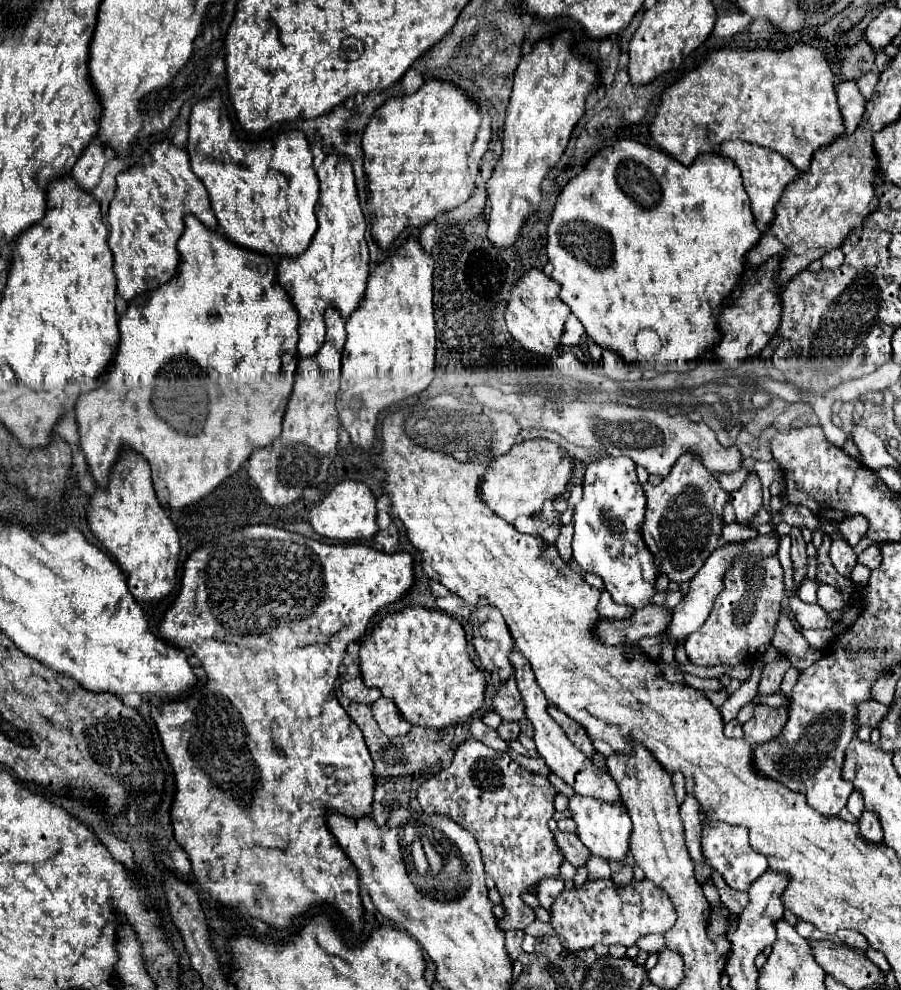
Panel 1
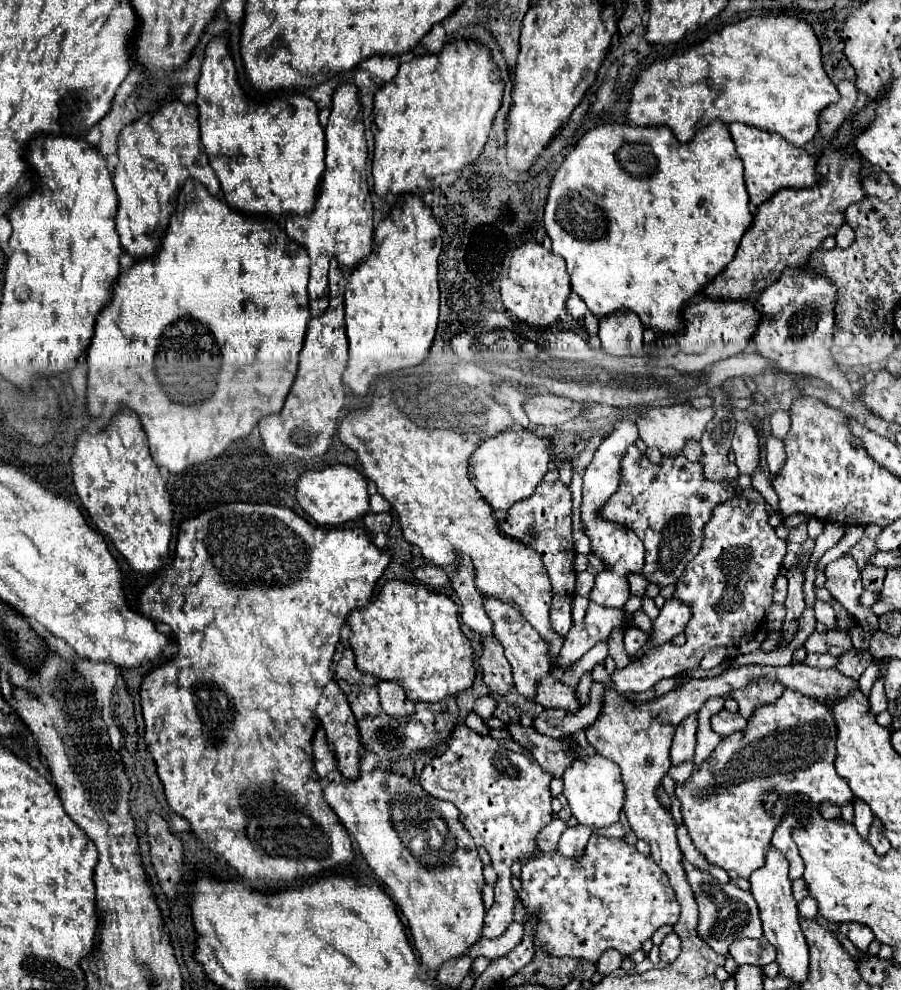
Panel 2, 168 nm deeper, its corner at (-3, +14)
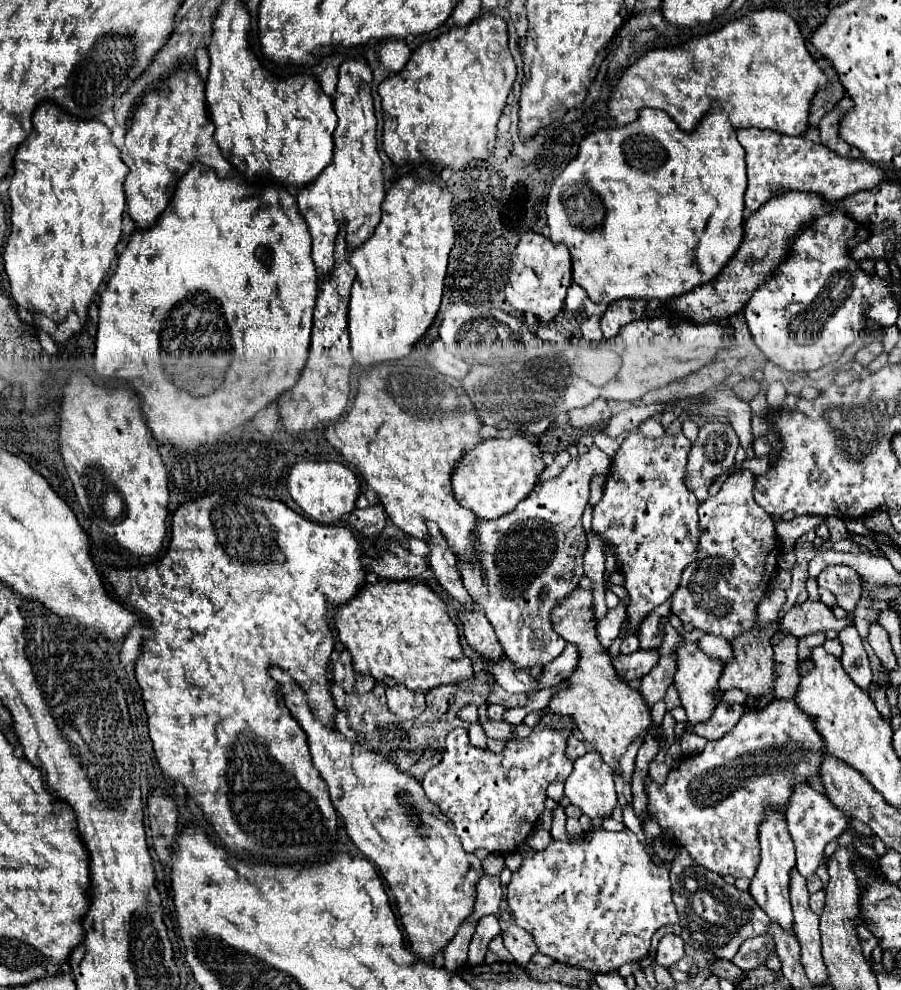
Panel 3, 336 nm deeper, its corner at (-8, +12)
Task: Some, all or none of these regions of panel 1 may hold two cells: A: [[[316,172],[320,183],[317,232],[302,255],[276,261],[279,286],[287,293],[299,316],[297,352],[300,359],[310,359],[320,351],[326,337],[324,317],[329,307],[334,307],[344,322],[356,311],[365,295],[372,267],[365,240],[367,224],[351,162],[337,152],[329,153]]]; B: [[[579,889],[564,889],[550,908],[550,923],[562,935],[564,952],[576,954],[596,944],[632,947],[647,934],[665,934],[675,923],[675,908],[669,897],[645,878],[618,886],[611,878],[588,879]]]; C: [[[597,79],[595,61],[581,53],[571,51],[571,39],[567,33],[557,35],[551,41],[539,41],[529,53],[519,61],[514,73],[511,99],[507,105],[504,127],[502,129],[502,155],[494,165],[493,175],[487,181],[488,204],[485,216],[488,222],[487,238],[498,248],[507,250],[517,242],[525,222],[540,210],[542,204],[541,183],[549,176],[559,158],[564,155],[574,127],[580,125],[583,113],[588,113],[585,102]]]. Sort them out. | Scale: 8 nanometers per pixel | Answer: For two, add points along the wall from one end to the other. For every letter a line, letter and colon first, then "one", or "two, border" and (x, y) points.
A: one
B: one
C: one

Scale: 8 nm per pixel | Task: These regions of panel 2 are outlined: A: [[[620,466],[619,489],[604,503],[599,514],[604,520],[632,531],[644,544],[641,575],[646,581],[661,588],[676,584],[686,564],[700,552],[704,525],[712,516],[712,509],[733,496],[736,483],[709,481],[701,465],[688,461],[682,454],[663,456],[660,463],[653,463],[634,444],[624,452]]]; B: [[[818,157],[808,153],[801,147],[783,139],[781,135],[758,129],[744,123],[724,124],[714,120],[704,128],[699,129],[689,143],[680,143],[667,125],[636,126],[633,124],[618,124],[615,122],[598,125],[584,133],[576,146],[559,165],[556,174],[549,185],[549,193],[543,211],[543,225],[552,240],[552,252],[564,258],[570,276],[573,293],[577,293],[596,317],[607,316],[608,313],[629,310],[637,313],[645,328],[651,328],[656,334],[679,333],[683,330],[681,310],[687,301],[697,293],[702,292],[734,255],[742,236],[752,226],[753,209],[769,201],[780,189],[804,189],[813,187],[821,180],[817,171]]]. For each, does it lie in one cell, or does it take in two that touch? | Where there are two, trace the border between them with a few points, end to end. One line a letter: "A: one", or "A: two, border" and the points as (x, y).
A: one
B: two, border (728, 126), (728, 132), (742, 161), (742, 178), (748, 195), (748, 203), (752, 209)

